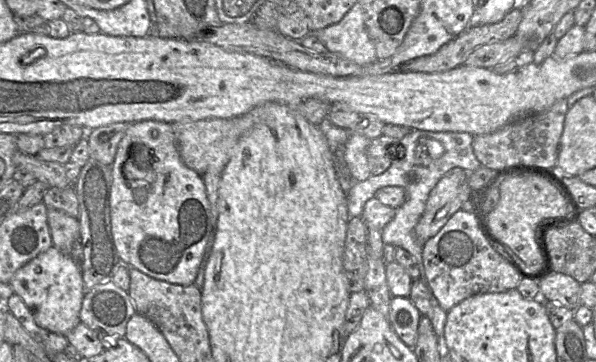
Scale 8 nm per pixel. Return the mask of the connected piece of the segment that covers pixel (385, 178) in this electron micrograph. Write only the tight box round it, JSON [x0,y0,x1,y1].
[347,129,482,283]

